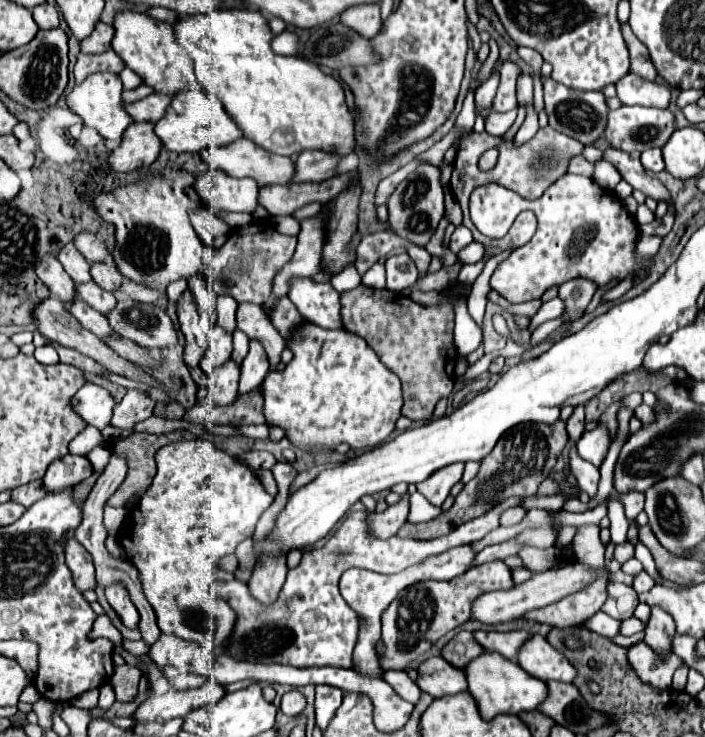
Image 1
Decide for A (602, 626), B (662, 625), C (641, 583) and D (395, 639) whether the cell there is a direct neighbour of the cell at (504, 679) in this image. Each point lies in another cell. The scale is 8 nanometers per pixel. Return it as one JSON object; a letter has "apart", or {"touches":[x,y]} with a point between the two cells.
{"A":"apart","B":"apart","C":"apart","D":"apart"}

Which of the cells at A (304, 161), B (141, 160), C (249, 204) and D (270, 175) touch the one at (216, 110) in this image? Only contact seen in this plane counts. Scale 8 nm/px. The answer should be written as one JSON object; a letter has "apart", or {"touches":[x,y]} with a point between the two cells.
{"A":"apart","B":{"touches":[156,135]},"C":"apart","D":{"touches":[222,145]}}

